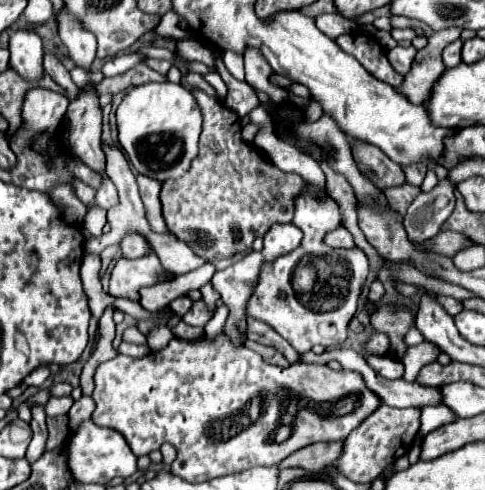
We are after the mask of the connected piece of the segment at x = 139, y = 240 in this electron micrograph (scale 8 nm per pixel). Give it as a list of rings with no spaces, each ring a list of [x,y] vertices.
[[[127,235],[121,241],[121,251],[123,251],[123,257],[137,259],[137,257],[143,257],[145,253],[149,253],[153,249],[147,245],[147,241],[141,235]]]

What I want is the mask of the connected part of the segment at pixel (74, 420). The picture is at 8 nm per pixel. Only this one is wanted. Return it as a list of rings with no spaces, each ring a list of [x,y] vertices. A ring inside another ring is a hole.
[[[81,397],[79,401],[75,401],[73,407],[69,409],[69,429],[75,431],[77,425],[81,425],[83,421],[89,421],[93,409],[95,409],[95,403],[91,397]]]

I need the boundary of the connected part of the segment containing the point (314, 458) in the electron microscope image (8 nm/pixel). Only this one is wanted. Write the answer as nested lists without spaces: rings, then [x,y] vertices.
[[[341,441],[335,443],[315,443],[307,445],[307,449],[299,449],[291,453],[291,457],[283,459],[279,463],[279,469],[289,469],[289,467],[301,467],[309,473],[317,473],[325,469],[327,465],[335,463],[337,457],[341,455]]]

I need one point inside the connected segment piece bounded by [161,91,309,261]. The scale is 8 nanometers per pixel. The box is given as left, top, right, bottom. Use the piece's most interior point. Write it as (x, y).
(231, 195)

